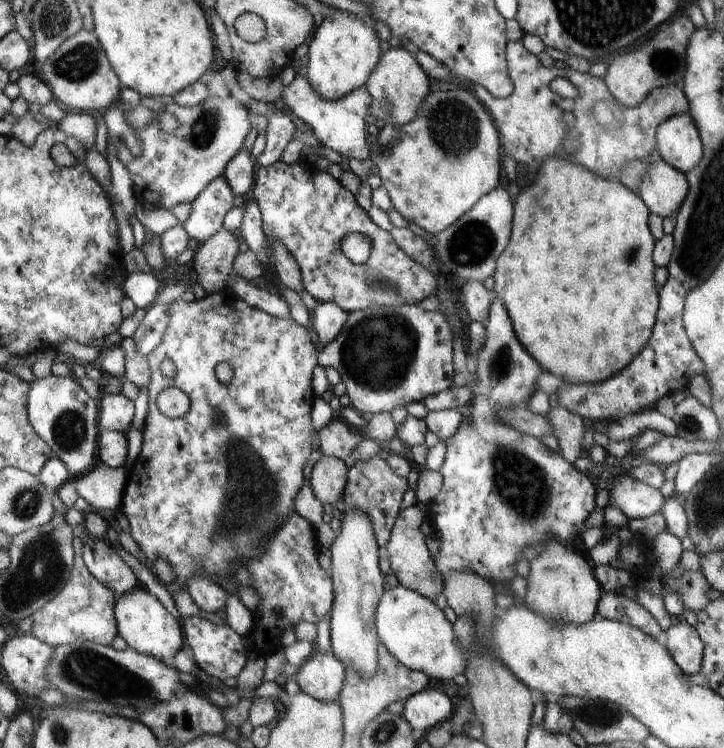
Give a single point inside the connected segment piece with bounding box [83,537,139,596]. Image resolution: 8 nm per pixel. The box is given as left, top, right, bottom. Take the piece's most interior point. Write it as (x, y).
(103, 562)

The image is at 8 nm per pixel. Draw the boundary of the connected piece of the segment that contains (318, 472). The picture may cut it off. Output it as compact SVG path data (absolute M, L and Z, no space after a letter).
M322 455L310 474L310 488L323 505L331 505L343 498L348 467L338 457Z

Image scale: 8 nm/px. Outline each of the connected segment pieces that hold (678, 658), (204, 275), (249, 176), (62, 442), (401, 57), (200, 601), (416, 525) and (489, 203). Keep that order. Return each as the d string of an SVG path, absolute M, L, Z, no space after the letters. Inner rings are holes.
M675 620L665 633L667 634L665 647L674 662L688 676L700 672L704 658L704 643L695 627L687 622Z
M222 227L201 245L200 252L194 254L189 269L208 294L227 289L224 282L233 274L233 262L239 253L238 243L236 235Z
M242 150L228 162L223 177L235 195L243 195L255 181L256 162L253 156Z
M48 375L36 379L30 385L27 411L34 432L50 447L74 478L88 472L96 461L97 438L99 437L99 405L79 385L74 376Z
M395 42L392 48L379 58L365 86L372 99L370 112L376 118L384 120L386 124L392 124L396 129L412 122L417 117L417 110L423 100L432 92L430 84L429 76L409 49L400 48Z
M195 575L188 579L185 589L197 606L211 618L214 618L216 612L226 608L227 592L221 588L221 583L214 579Z
M416 504L406 509L400 509L392 525L390 540L386 543L385 548L389 554L392 572L400 585L436 602L436 598L443 592L444 583L443 576L436 568L433 556L426 548L425 536L420 531L420 524L422 524L424 516L425 514Z
M498 186L492 192L485 194L464 216L454 224L439 232L437 242L432 246L438 266L446 276L460 276L464 280L483 282L488 276L493 276L497 267L498 257L504 252L510 240L512 230L512 202L508 191Z

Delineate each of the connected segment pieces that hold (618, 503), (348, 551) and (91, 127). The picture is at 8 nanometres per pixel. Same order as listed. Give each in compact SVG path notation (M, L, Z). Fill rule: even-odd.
M629 474L620 476L610 492L609 506L622 509L629 519L645 519L661 511L666 498L660 489L645 485Z
M346 507L342 529L331 548L333 605L329 612L331 652L362 677L372 677L377 671L376 607L384 592L385 576L378 567L381 547L375 539L373 526L361 511Z
M72 111L56 124L56 128L78 140L80 144L83 144L86 151L94 148L96 138L94 113Z

